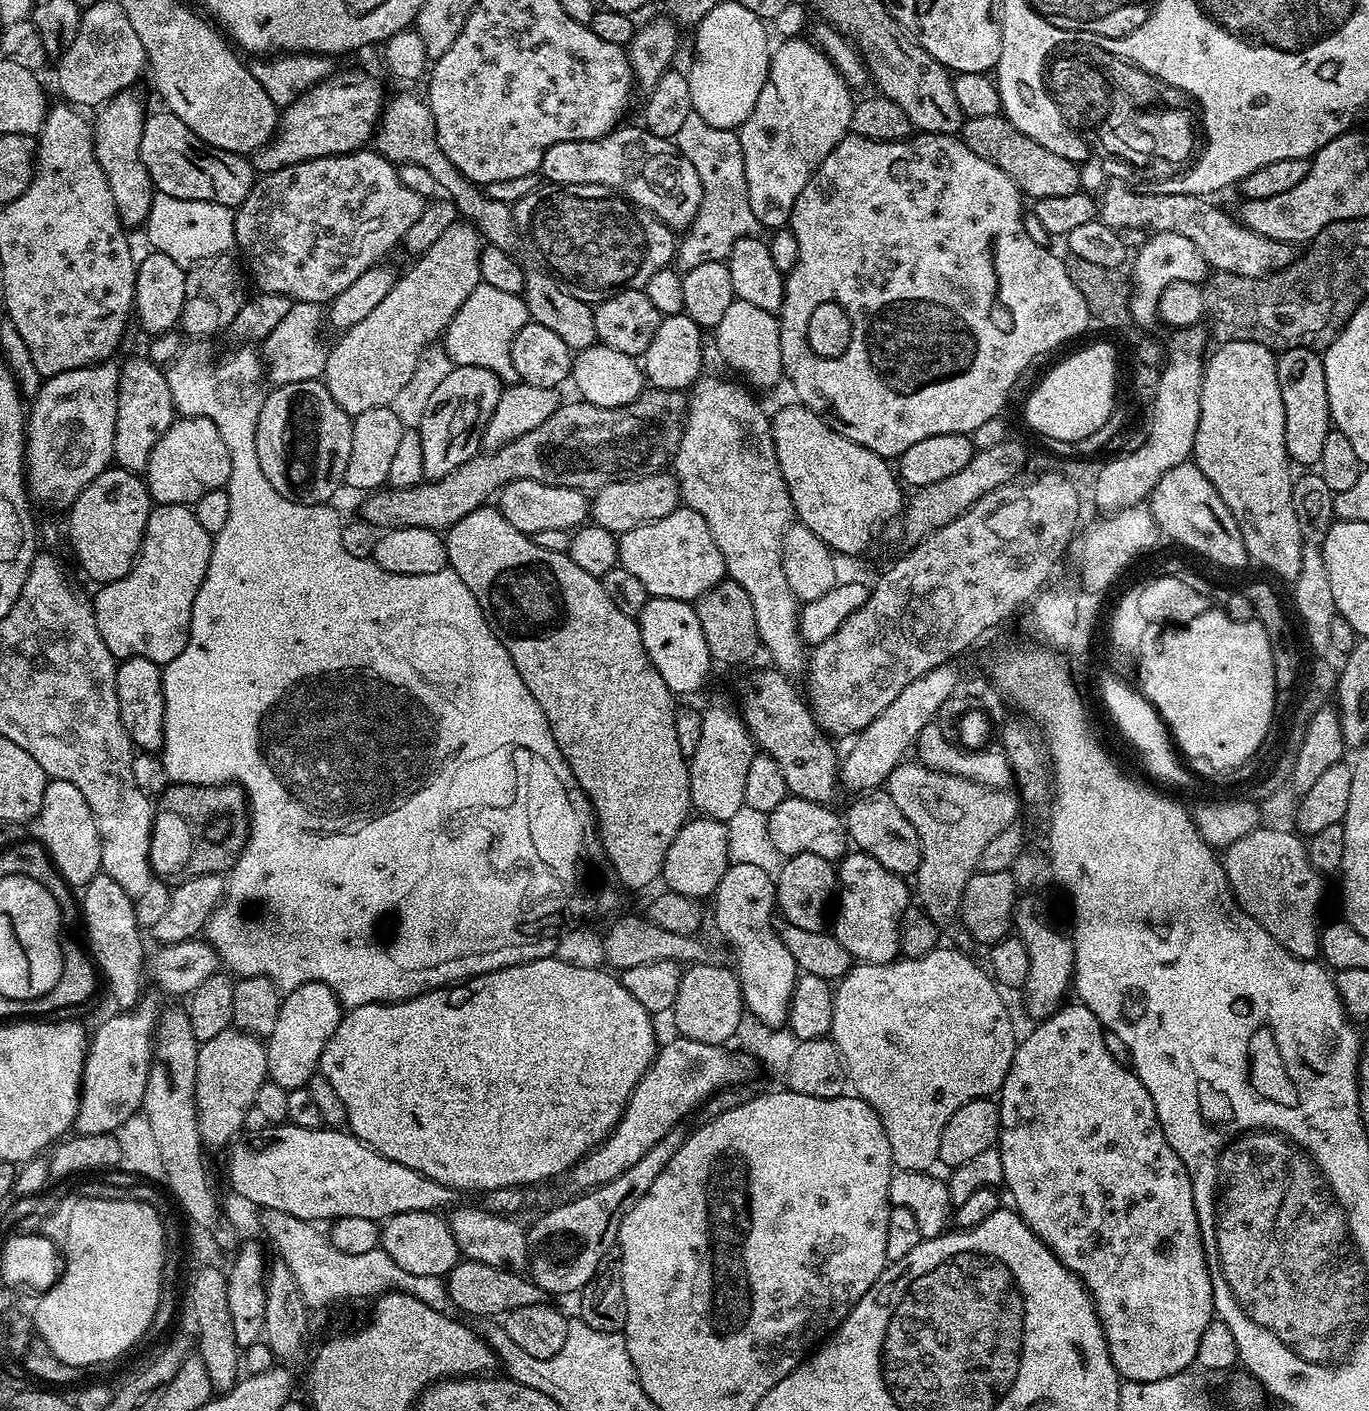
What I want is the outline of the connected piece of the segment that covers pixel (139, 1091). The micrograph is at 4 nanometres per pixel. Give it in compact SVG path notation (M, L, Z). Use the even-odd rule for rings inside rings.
M145 995L136 1007L117 1011L117 1016L102 1021L96 1033L91 1033L88 1056L84 1059L84 1076L80 1079L80 1105L74 1125L79 1135L116 1134L128 1119L141 1111L148 1075L154 1063L154 1037L161 1013L162 1005L154 997Z

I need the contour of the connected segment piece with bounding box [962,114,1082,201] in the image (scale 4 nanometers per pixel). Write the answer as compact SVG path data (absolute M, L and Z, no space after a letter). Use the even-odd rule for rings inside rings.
M1004 115L991 116L990 118L967 118L962 129L962 139L978 158L986 158L998 166L1020 188L1025 197L1033 201L1042 198L1059 198L1066 194L1081 191L1080 180L1081 165L1070 158L1062 158L1062 154L1054 154L1054 150L1046 150L1039 142L1034 142L1018 126L1014 126Z

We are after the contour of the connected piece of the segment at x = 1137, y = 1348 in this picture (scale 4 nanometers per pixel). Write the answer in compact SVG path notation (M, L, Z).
M1065 1003L1053 1016L1039 1021L1036 1029L1028 1037L1021 1039L1016 1045L1016 1053L1012 1059L1010 1070L998 1093L1000 1106L1000 1139L998 1147L1002 1154L1002 1170L1004 1184L1012 1195L1014 1211L1030 1226L1030 1230L1044 1245L1052 1251L1076 1275L1077 1280L1084 1281L1092 1304L1100 1319L1100 1325L1106 1338L1106 1346L1110 1350L1110 1362L1114 1362L1114 1370L1120 1375L1121 1381L1158 1382L1162 1378L1176 1376L1187 1372L1196 1364L1198 1342L1206 1326L1214 1318L1216 1307L1212 1297L1212 1283L1208 1273L1208 1259L1204 1256L1204 1243L1200 1237L1200 1223L1194 1206L1192 1183L1188 1177L1186 1166L1182 1166L1182 1158L1174 1154L1170 1142L1166 1142L1166 1134L1162 1134L1162 1126L1158 1122L1158 1114L1154 1110L1154 1098L1142 1086L1131 1067L1114 1062L1114 1054L1106 1050L1104 1033L1106 1029L1098 1022L1098 1018L1082 1003Z

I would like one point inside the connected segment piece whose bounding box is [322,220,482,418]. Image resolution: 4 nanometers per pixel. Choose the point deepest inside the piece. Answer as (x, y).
(374, 360)

